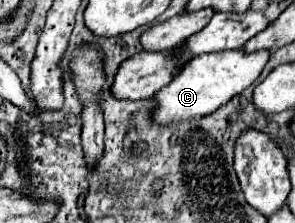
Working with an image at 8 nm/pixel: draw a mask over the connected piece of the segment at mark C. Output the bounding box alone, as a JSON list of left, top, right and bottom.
[152,48,270,124]

